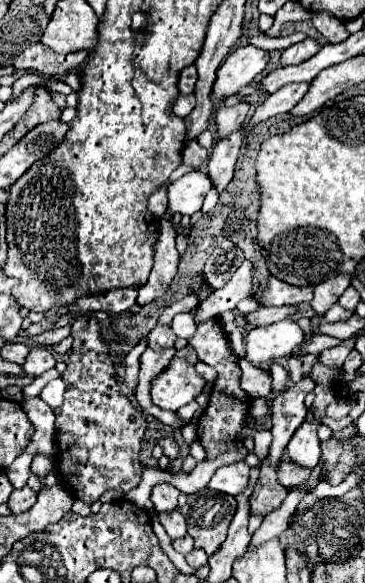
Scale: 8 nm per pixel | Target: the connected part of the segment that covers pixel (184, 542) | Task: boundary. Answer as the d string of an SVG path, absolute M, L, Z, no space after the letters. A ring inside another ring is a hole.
M186 535L186 537L180 537L180 539L174 539L172 541L172 547L178 551L178 553L182 553L182 555L186 555L186 553L190 553L192 549L194 549L194 541L190 539L190 535Z

